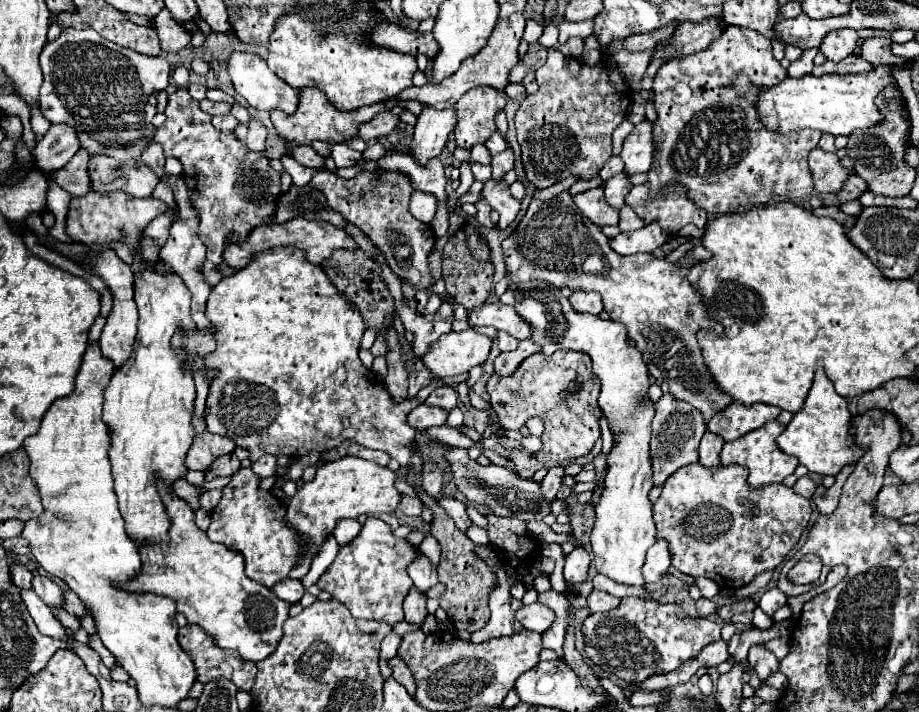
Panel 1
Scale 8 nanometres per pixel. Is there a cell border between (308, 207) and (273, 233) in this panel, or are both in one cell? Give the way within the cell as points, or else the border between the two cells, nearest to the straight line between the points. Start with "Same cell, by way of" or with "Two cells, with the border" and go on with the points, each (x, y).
Two cells, with the border (274, 223), (288, 222), (293, 218), (298, 218), (299, 216), (302, 216), (307, 220), (326, 220), (327, 222), (333, 224), (333, 226), (345, 229)

